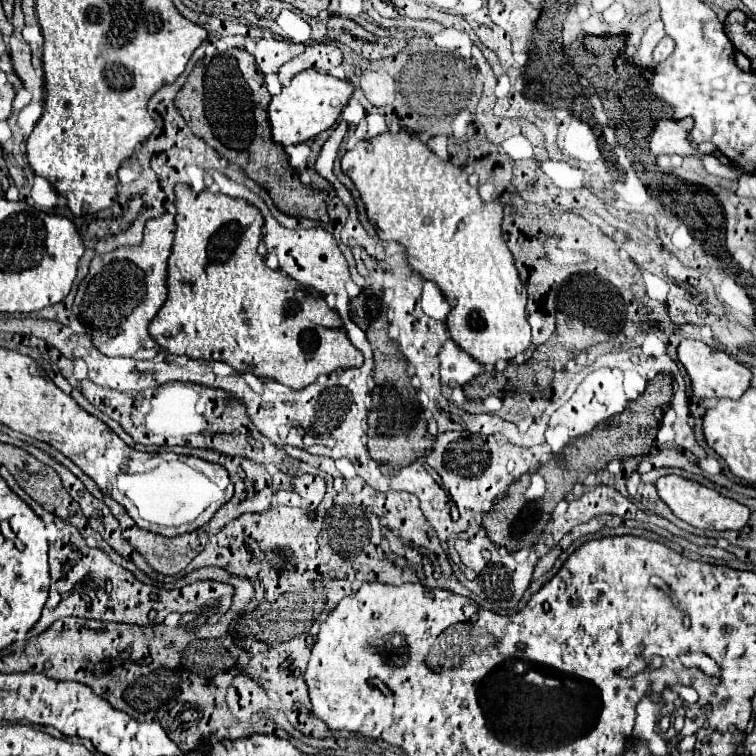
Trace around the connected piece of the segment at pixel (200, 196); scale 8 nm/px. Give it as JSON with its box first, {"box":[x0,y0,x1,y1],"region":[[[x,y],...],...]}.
{"box":[149,185,363,389],"region":[[[177,185],[175,207],[175,241],[167,267],[169,297],[149,325],[149,335],[163,351],[191,359],[221,361],[237,373],[275,379],[291,389],[303,389],[315,383],[319,375],[363,365],[363,355],[351,345],[339,315],[327,307],[325,299],[265,265],[265,259],[257,253],[263,215],[255,205],[223,193],[209,193],[207,189],[195,193],[187,185]]]}

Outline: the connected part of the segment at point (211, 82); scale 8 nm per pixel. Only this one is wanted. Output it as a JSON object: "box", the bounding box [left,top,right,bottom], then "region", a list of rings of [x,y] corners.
{"box":[175,49,329,223],"region":[[[239,49],[213,57],[209,65],[197,63],[183,89],[175,95],[175,107],[195,137],[203,139],[221,157],[225,157],[229,163],[235,163],[247,177],[263,187],[281,213],[327,223],[329,217],[323,201],[327,193],[305,187],[299,181],[295,169],[289,167],[289,159],[283,147],[271,139],[267,117],[269,101],[271,95],[265,87],[263,73],[259,73],[259,67],[255,65],[255,57]]]}

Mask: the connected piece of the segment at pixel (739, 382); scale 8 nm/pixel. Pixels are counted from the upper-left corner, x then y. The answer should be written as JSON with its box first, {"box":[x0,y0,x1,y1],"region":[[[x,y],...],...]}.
{"box":[677,339,751,399],"region":[[[683,339],[679,343],[677,349],[679,361],[685,367],[689,379],[691,379],[691,387],[693,387],[693,395],[699,399],[707,399],[707,397],[727,397],[727,399],[739,399],[749,383],[751,383],[751,371],[749,367],[737,363],[733,357],[729,357],[725,351],[719,351],[715,347],[705,345],[703,341],[695,341],[695,339]]]}

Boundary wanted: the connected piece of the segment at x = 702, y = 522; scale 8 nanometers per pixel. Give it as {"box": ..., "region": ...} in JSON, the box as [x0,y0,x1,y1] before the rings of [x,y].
{"box":[655,475,751,531],"region":[[[665,475],[665,477],[655,481],[655,487],[657,487],[659,497],[667,503],[667,507],[679,519],[683,519],[689,525],[699,527],[699,529],[715,529],[715,531],[743,529],[747,525],[747,521],[749,521],[749,515],[751,515],[751,511],[745,505],[741,505],[741,503],[737,503],[737,501],[733,501],[729,497],[723,497],[715,489],[709,489],[705,485],[699,485],[695,481],[679,477],[679,475]]]}

